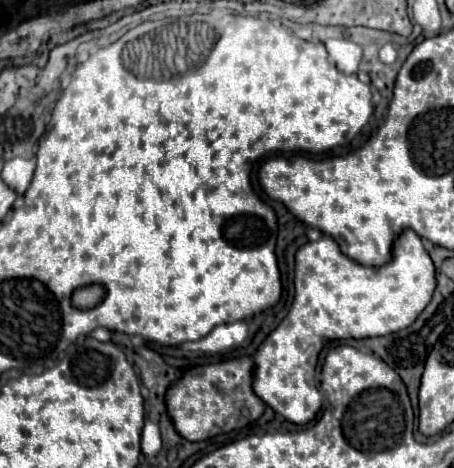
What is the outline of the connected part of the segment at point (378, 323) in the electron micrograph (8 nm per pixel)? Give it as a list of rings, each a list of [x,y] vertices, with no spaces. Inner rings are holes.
[[[411,229],[399,235],[393,259],[381,267],[365,267],[355,263],[341,253],[339,245],[331,237],[321,237],[319,241],[305,243],[295,255],[295,301],[291,311],[255,353],[253,391],[287,421],[297,425],[311,423],[323,405],[323,393],[315,383],[315,367],[325,341],[383,337],[407,329],[431,303],[435,285],[435,265],[425,251],[421,237]]]

